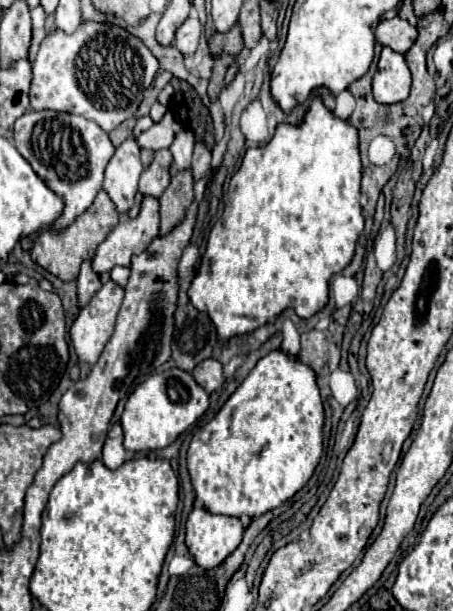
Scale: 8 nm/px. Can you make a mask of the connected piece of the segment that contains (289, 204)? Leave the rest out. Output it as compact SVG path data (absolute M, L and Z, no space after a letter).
M321 99L311 103L299 127L283 123L269 143L247 149L239 171L229 183L229 213L213 225L207 251L189 287L193 307L207 313L213 325L217 325L217 337L221 337L223 345L235 335L255 331L289 307L301 319L309 319L327 305L329 279L349 265L363 231L359 185L357 129L327 111Z

